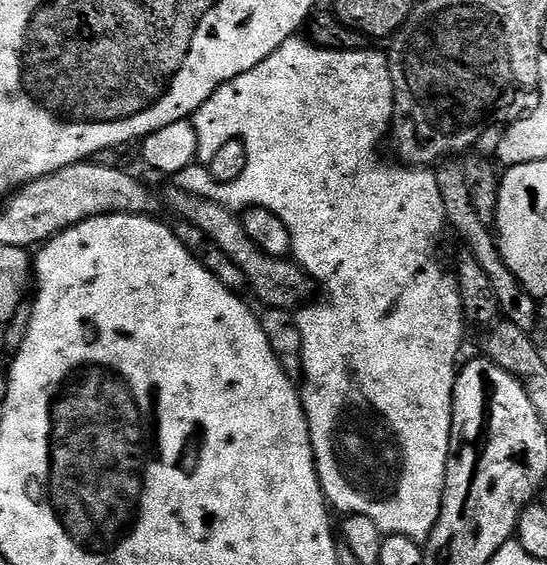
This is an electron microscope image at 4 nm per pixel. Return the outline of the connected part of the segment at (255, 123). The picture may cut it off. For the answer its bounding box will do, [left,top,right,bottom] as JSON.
[176,35,465,543]

